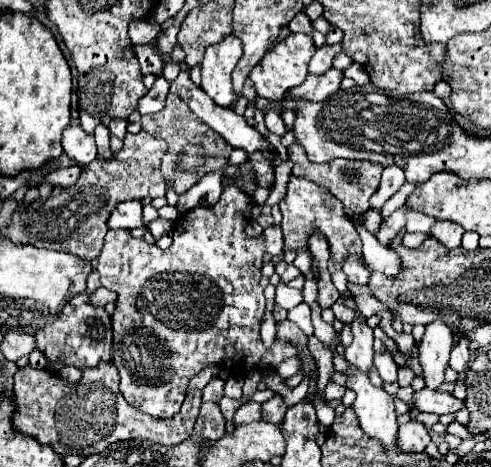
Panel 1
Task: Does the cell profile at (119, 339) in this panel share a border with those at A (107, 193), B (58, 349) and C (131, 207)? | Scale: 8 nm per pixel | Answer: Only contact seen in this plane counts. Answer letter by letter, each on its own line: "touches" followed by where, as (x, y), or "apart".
A: touches (102, 245)
B: touches (112, 337)
C: touches (119, 229)

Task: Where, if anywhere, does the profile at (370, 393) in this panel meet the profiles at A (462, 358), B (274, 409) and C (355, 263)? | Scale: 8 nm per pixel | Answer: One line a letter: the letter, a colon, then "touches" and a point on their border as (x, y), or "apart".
A: apart
B: apart
C: apart

